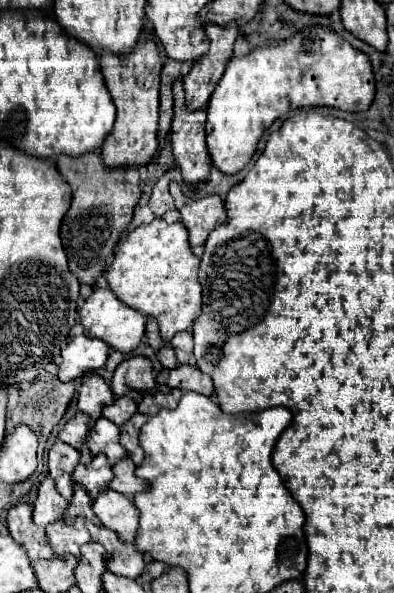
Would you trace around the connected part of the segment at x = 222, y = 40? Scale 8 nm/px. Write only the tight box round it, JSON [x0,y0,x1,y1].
[183,23,239,109]

